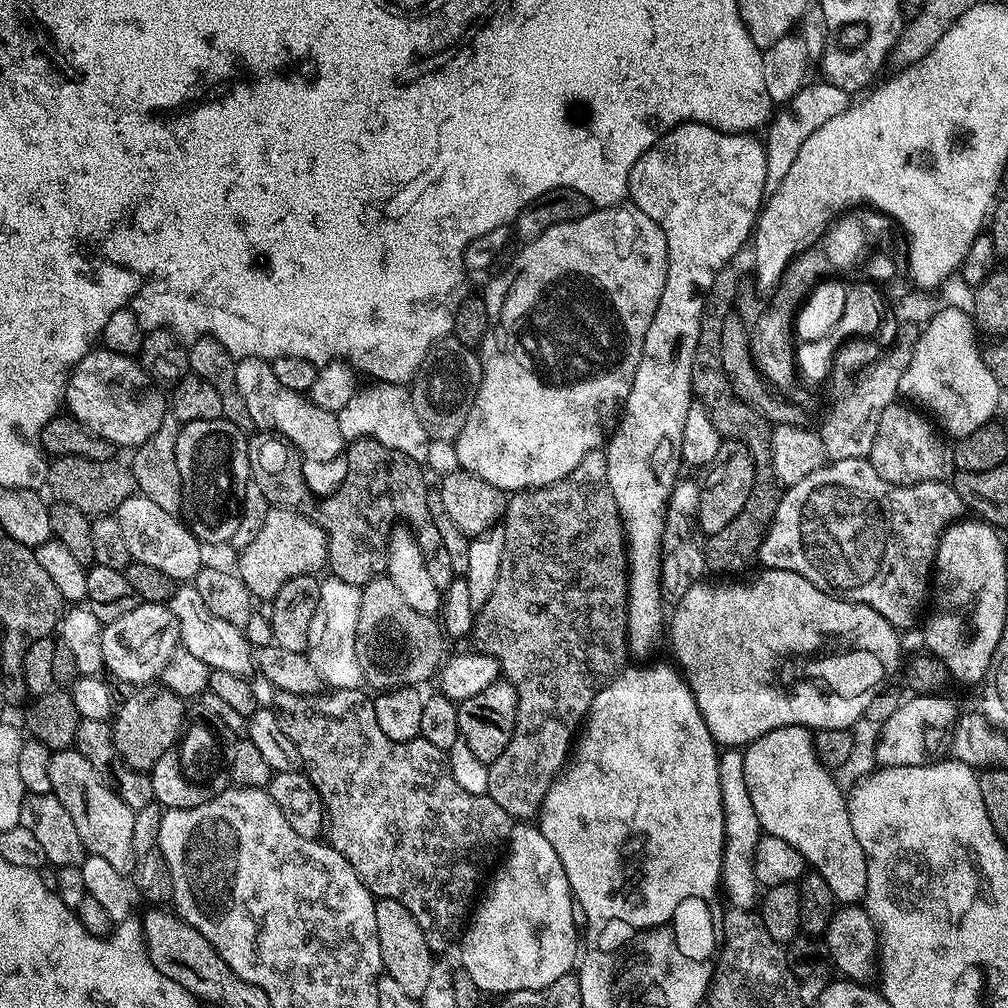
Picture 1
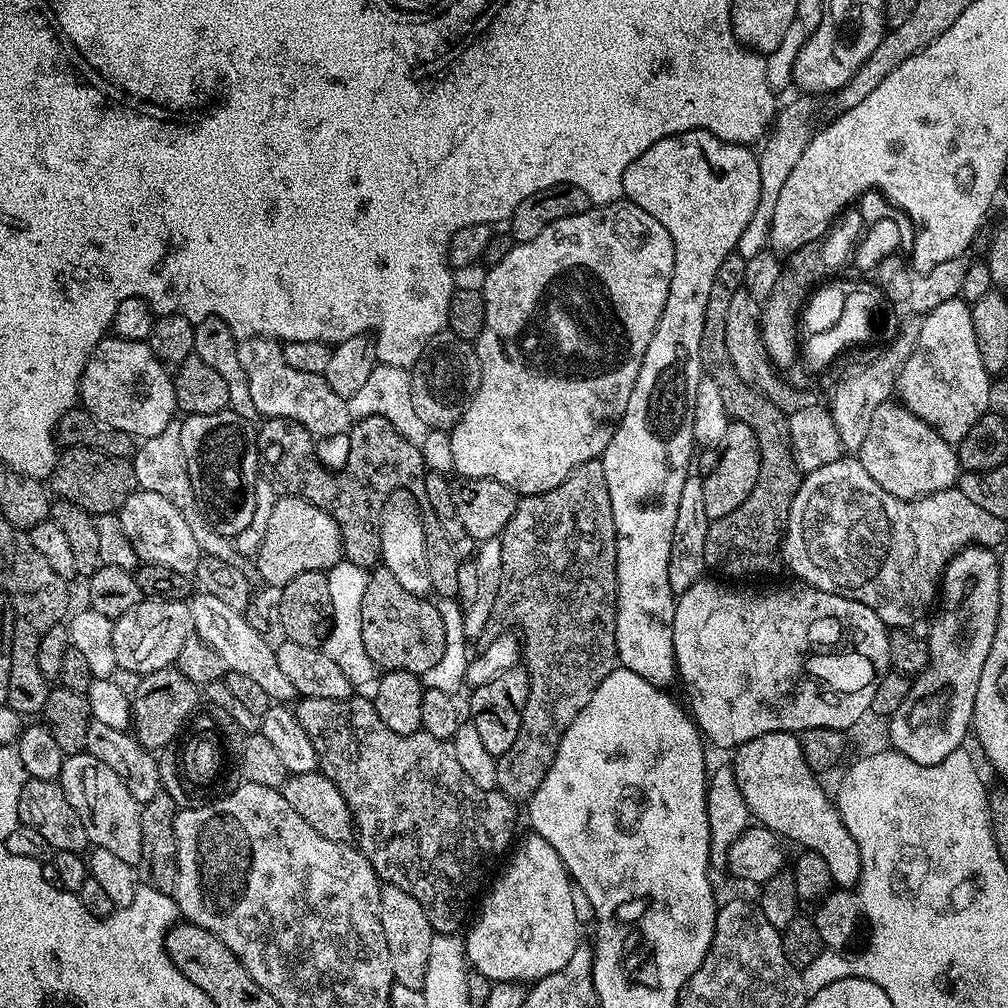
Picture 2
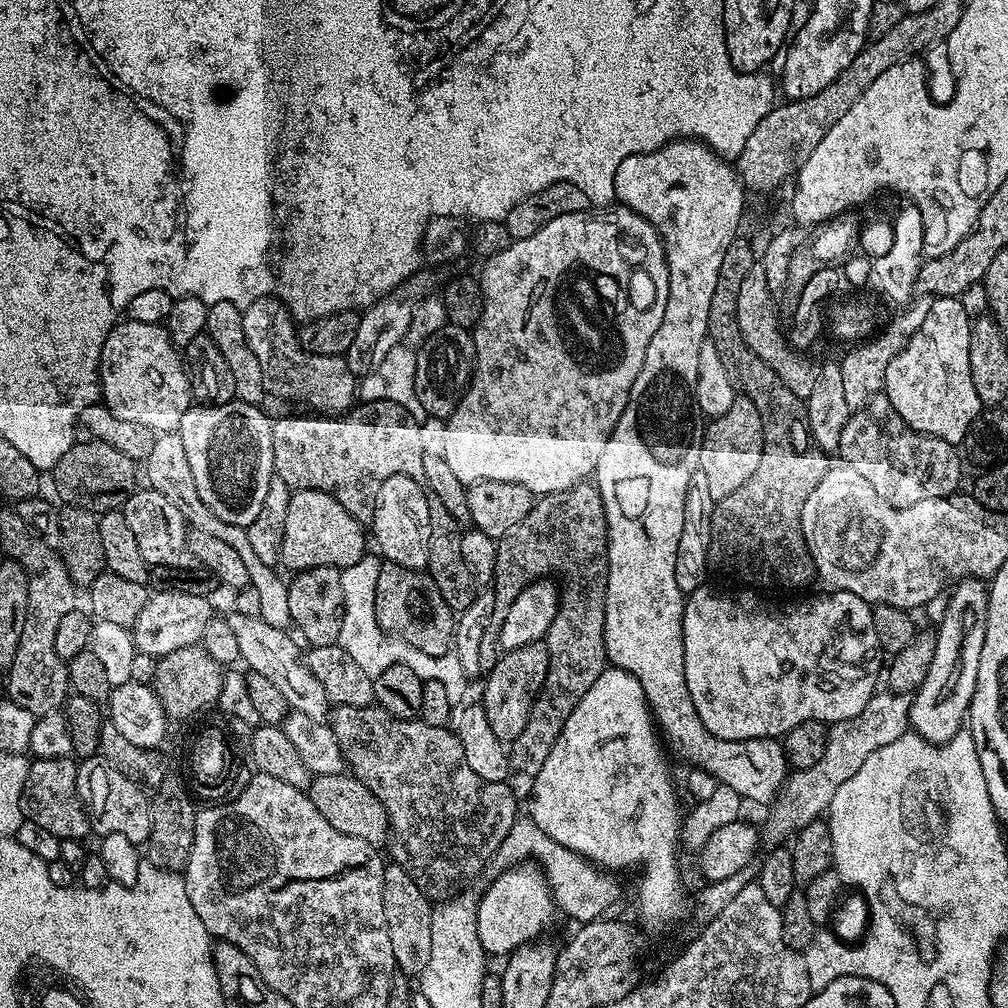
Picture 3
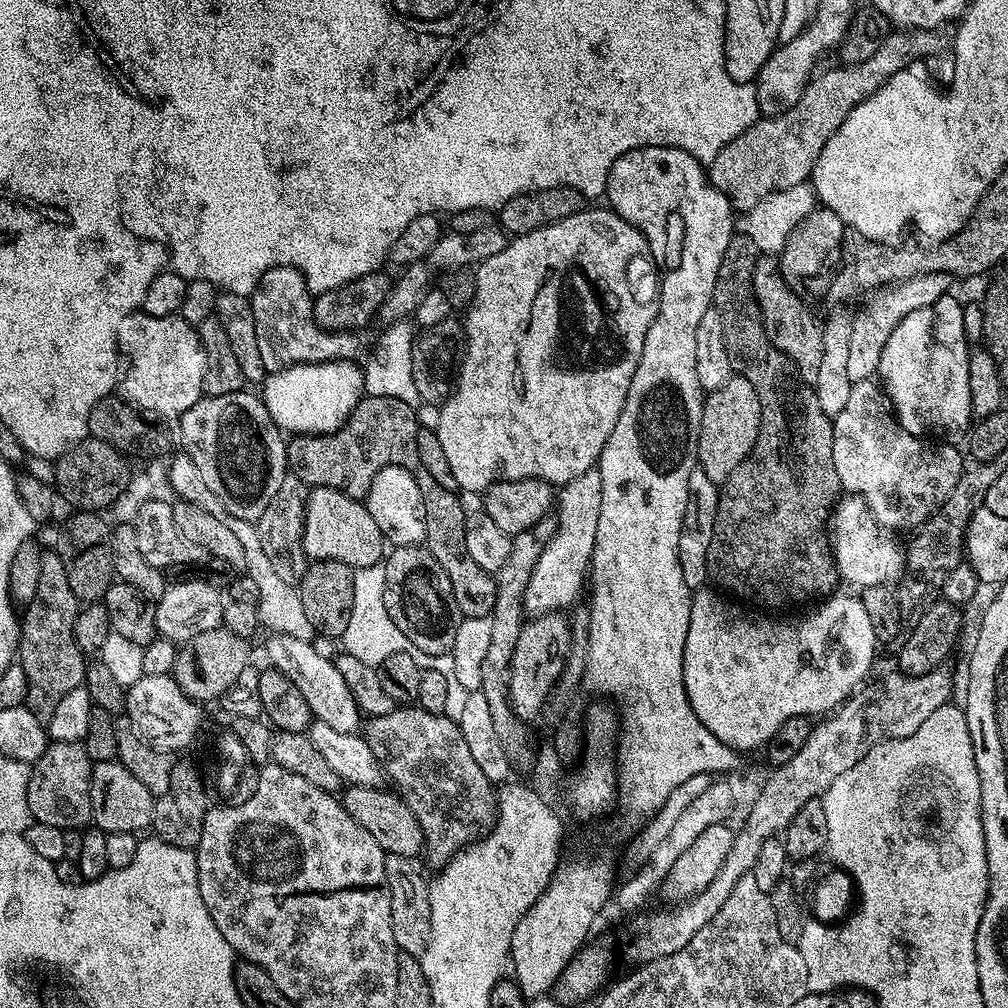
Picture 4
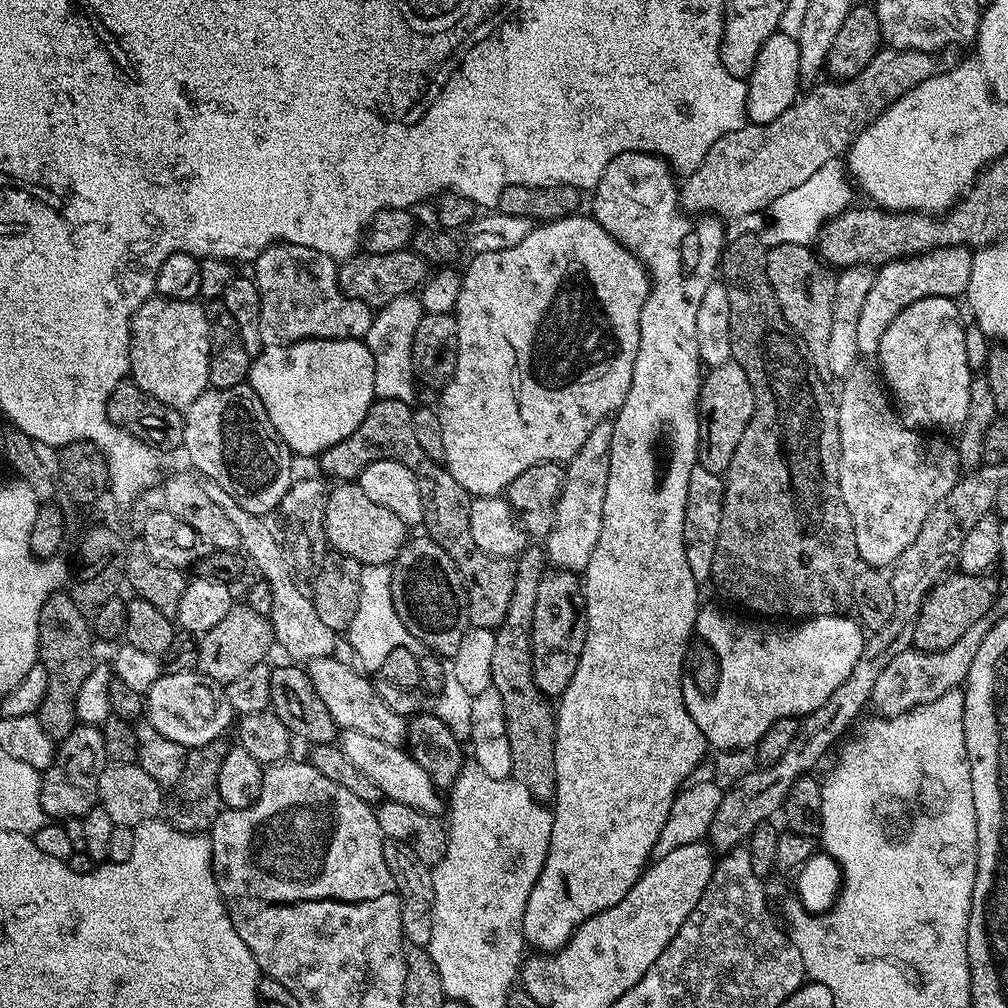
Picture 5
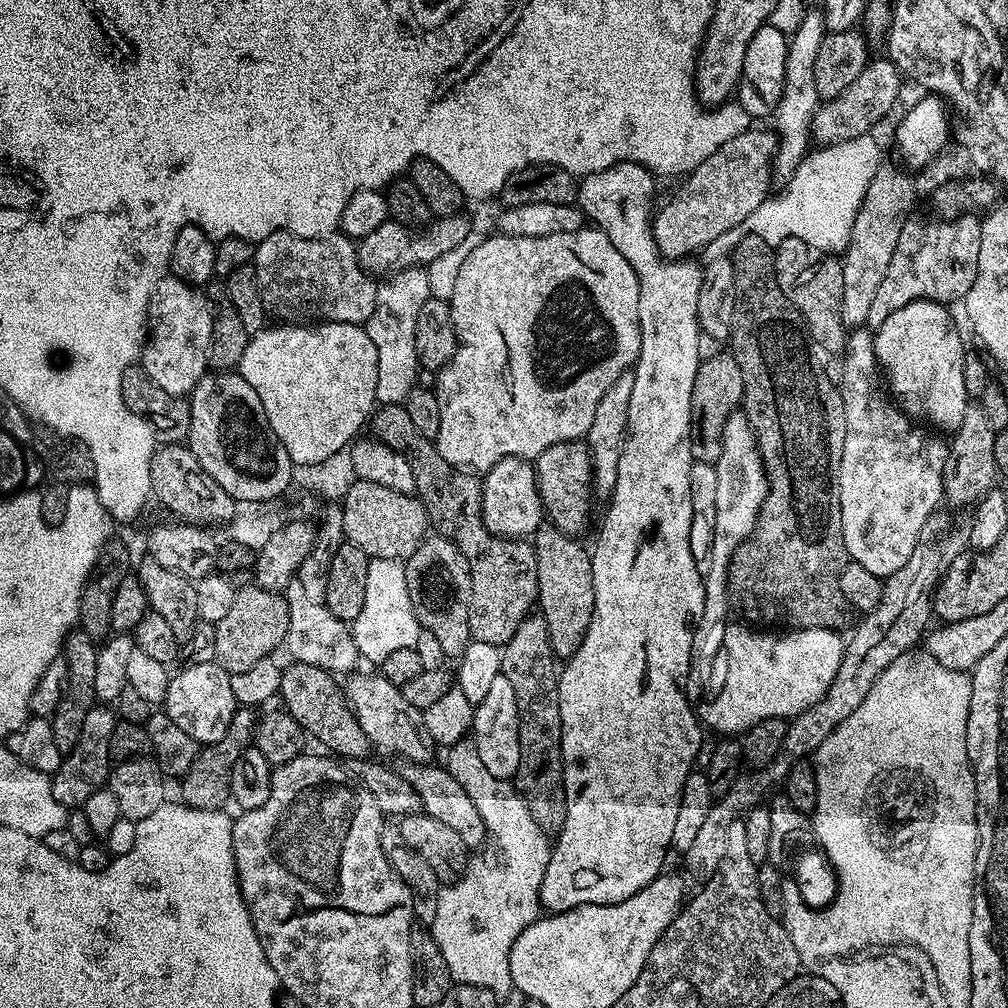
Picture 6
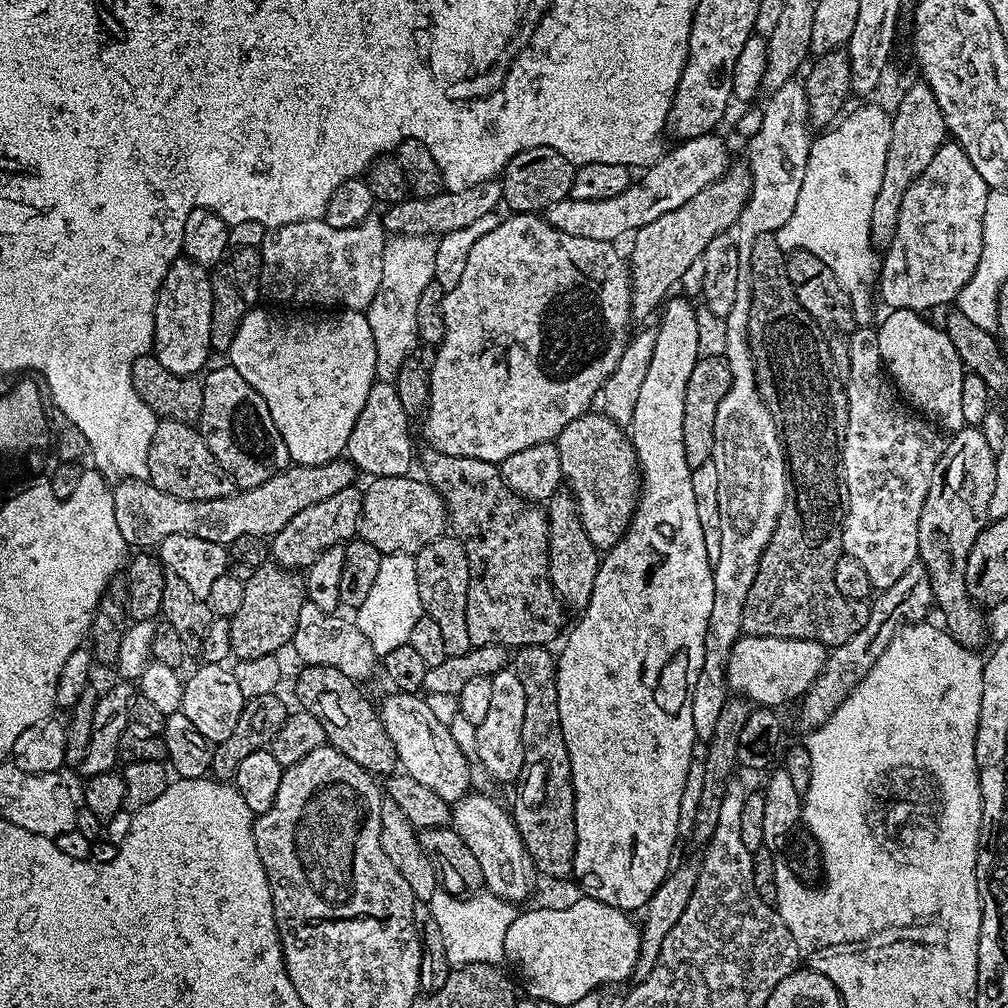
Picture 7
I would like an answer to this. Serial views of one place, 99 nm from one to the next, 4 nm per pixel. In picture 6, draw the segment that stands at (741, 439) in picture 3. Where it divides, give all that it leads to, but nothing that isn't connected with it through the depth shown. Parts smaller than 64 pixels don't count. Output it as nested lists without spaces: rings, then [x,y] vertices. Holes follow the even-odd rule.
[[[731,351],[716,352],[713,356],[705,355],[698,366],[698,374],[694,374],[694,390],[690,394],[690,450],[695,463],[716,463],[722,454],[722,430],[726,430],[726,422],[741,407],[743,399],[742,370],[738,370],[738,362],[734,362]]]

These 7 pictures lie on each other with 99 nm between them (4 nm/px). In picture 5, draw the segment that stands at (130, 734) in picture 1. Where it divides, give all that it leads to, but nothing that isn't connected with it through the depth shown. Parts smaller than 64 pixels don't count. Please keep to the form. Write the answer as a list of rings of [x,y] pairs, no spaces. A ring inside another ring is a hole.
[[[247,602],[233,603],[231,610],[210,631],[199,637],[200,649],[196,652],[199,671],[221,686],[227,686],[238,674],[250,670],[250,666],[265,663],[267,654],[274,648],[271,619],[265,613],[254,610]]]

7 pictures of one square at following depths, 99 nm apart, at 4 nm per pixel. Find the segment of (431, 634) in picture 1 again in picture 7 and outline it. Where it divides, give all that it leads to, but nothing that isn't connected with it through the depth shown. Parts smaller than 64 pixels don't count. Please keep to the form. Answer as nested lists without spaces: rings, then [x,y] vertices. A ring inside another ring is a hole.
[[[445,534],[430,542],[420,552],[415,553],[416,569],[418,570],[418,598],[424,607],[424,615],[434,618],[438,625],[448,656],[457,656],[472,651],[470,633],[466,630],[466,602],[468,601],[468,559],[466,550],[455,535]]]

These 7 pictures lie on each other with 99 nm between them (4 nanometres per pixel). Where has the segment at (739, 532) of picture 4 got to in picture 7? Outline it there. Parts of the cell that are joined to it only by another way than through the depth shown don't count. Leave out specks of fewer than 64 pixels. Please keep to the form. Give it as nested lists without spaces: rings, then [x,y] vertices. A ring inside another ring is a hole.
[[[758,232],[751,238],[752,245],[746,248],[746,276],[753,280],[750,284],[752,301],[748,311],[748,345],[752,348],[758,390],[776,417],[784,441],[784,459],[788,461],[788,475],[794,491],[760,559],[758,574],[754,574],[754,586],[750,586],[746,594],[742,626],[749,636],[817,640],[825,649],[831,650],[854,638],[854,634],[866,626],[870,611],[868,600],[845,598],[838,591],[838,586],[834,586],[834,562],[838,562],[844,550],[845,509],[842,507],[841,472],[846,418],[849,416],[848,393],[845,381],[841,377],[839,380],[832,369],[834,360],[829,355],[828,336],[804,309],[792,289],[781,241],[770,232]]]

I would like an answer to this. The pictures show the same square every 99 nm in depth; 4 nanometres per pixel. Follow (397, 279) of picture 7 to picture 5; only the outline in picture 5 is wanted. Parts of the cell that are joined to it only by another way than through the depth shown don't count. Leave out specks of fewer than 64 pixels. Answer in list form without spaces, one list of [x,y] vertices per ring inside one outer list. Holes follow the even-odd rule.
[[[409,294],[395,297],[373,315],[366,343],[370,354],[374,354],[374,390],[379,399],[397,400],[409,405],[415,401],[418,381],[412,370],[412,347],[414,330],[418,330],[418,322],[422,322],[424,314],[419,295]]]

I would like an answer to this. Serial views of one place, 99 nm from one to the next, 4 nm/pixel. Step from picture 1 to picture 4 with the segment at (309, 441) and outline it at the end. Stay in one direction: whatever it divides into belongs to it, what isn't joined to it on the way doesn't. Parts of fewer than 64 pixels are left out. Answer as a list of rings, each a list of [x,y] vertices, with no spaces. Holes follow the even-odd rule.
[[[278,266],[266,270],[258,286],[250,293],[254,310],[254,330],[258,330],[258,350],[262,353],[265,373],[280,372],[295,364],[317,364],[327,360],[352,360],[360,352],[360,340],[355,331],[323,331],[313,320],[312,309],[314,296],[308,291],[304,275],[296,268]]]

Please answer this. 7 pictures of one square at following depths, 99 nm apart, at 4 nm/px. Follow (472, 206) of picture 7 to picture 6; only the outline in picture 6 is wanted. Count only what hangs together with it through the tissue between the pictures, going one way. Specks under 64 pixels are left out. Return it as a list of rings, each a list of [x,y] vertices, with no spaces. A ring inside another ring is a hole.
[[[464,214],[439,217],[423,230],[415,230],[411,225],[389,218],[357,243],[359,264],[372,276],[389,276],[404,269],[427,266],[439,255],[446,254],[446,250],[458,246],[458,242],[462,242],[462,238],[473,230],[474,224]]]

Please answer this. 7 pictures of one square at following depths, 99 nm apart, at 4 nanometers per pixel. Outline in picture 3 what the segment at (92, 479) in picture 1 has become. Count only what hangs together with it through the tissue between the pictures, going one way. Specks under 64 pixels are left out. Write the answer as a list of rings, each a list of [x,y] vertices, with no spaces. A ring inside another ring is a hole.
[[[91,438],[85,441],[85,444],[83,442],[73,444],[51,468],[50,476],[57,494],[64,499],[65,505],[85,508],[97,514],[123,509],[125,502],[138,488],[137,461],[126,458],[126,454],[114,450],[114,446],[106,446],[106,442],[98,442]]]

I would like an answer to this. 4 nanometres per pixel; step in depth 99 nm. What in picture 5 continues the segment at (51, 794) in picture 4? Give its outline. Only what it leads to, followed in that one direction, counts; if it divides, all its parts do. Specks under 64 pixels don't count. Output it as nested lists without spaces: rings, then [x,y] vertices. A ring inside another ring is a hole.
[[[77,723],[65,740],[56,744],[54,762],[40,778],[40,801],[45,817],[63,822],[66,818],[85,816],[91,808],[97,807],[98,778],[102,778],[104,765],[109,763],[104,745],[103,731],[95,724]]]

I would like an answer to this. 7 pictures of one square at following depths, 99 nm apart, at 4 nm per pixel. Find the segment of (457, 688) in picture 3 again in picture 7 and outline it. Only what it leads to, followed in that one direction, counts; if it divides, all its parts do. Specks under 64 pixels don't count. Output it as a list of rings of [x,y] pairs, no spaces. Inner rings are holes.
[[[390,552],[380,557],[378,575],[374,577],[374,586],[366,602],[355,609],[354,623],[366,634],[370,646],[374,646],[377,657],[390,654],[398,646],[408,643],[410,629],[414,622],[424,615],[424,607],[418,598],[418,570],[416,557],[411,552]]]

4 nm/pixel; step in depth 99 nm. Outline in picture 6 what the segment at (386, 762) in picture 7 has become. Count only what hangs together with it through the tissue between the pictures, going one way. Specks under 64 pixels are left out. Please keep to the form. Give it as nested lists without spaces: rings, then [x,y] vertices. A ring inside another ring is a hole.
[[[295,662],[289,665],[280,674],[278,700],[283,710],[293,716],[309,737],[313,736],[322,747],[329,748],[324,749],[329,753],[337,752],[332,754],[347,759],[367,757],[374,746],[366,738],[362,726],[358,726],[358,718],[344,699],[341,685],[336,685],[337,677],[318,666]]]

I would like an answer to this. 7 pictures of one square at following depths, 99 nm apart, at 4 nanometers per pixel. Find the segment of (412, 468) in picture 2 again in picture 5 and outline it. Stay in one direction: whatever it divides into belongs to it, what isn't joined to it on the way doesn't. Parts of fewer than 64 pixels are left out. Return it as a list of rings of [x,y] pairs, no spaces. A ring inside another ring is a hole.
[[[373,400],[366,418],[362,418],[362,426],[320,454],[318,463],[321,468],[328,475],[336,476],[335,479],[348,482],[357,479],[370,462],[408,460],[408,464],[416,464],[416,460],[420,460],[422,446],[418,446],[418,438],[415,437],[412,409],[406,402]]]

